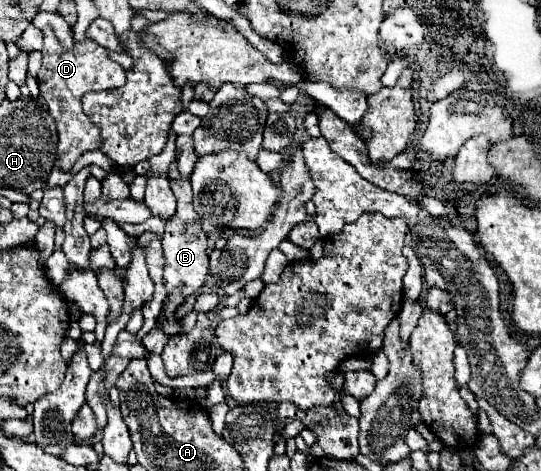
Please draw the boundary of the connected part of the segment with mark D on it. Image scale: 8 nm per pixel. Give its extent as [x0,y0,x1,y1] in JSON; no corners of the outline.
[37,27,125,171]

